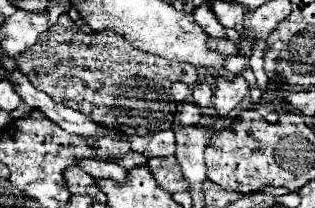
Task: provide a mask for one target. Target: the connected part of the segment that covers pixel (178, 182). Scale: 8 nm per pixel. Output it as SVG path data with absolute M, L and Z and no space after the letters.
M166 156L166 158L150 158L146 162L146 166L150 168L152 176L156 178L156 182L168 190L168 192L180 192L180 190L188 190L188 182L184 180L182 172L180 172L180 164L176 162L174 156Z

